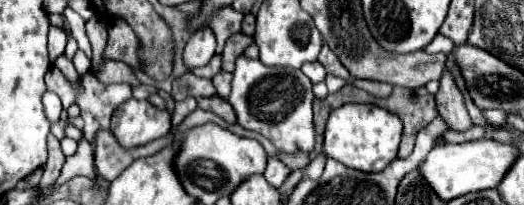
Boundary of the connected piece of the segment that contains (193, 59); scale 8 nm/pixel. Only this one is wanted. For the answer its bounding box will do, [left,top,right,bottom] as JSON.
[183,29,215,71]

